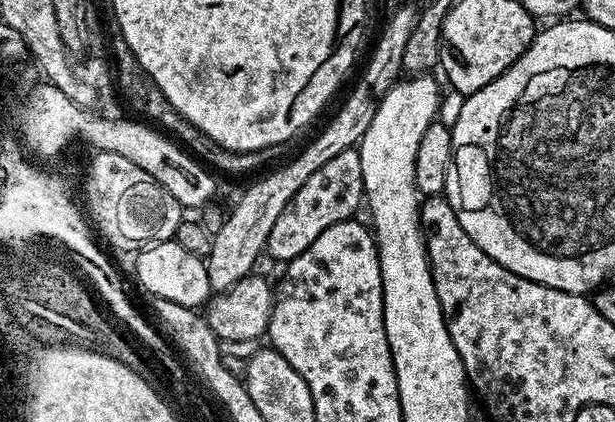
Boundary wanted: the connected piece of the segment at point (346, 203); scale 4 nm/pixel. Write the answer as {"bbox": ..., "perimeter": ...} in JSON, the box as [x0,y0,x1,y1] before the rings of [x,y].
{"bbox":[265,150,364,261],"perimeter":[[[357,150],[340,153],[340,157],[332,157],[328,165],[316,169],[312,177],[300,188],[300,193],[292,197],[284,206],[272,231],[267,237],[265,254],[276,257],[280,261],[289,261],[300,257],[324,229],[337,223],[344,223],[355,218],[354,215],[364,203],[364,169],[360,169],[360,157]]]}

